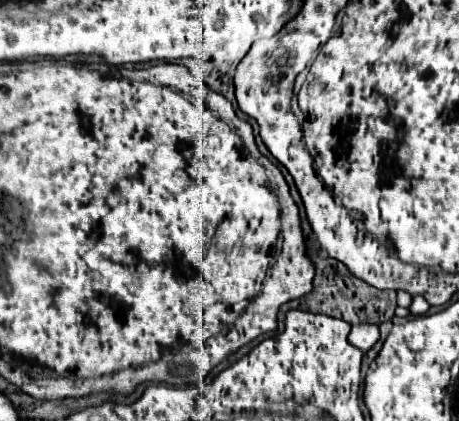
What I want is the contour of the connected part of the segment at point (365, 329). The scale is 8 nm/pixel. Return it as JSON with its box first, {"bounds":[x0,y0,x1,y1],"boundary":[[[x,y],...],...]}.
{"bounds":[348,325,380,353],"boundary":[[[356,325],[352,327],[352,335],[348,337],[350,345],[356,349],[362,349],[362,353],[368,353],[380,339],[380,331],[376,325]]]}

